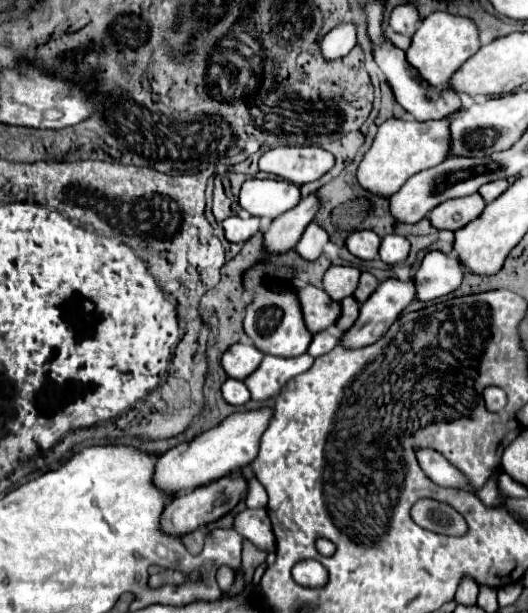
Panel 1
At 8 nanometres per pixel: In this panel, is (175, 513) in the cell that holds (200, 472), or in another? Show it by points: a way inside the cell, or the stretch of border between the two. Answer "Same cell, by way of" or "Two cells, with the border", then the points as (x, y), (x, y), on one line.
Two cells, with the border (174, 495), (204, 487), (205, 485), (212, 484), (213, 481), (221, 480), (221, 477), (231, 474)

